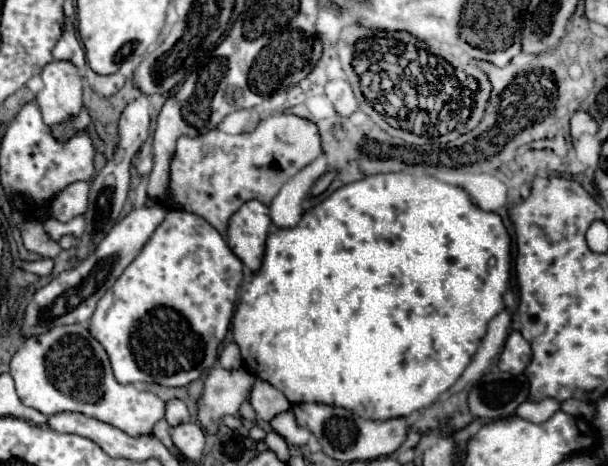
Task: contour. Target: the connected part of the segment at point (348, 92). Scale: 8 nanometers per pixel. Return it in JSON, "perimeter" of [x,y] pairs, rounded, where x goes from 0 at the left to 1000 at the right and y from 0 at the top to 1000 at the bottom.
{"perimeter":[[[548,172],[548,176],[541,176],[535,185],[535,202],[548,219],[554,245],[574,249],[574,245],[581,245],[587,236],[587,215],[584,215],[581,193],[571,180],[571,172]]]}

